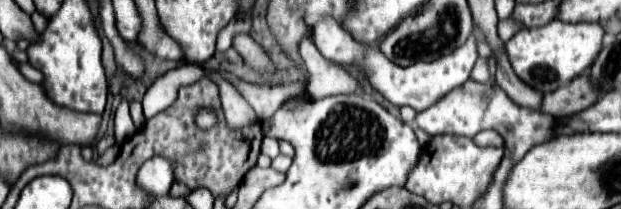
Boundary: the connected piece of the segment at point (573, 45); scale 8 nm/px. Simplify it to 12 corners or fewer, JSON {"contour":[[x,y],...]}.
{"contour":[[601,24],[519,30],[505,46],[515,74],[547,94],[601,50]]}

